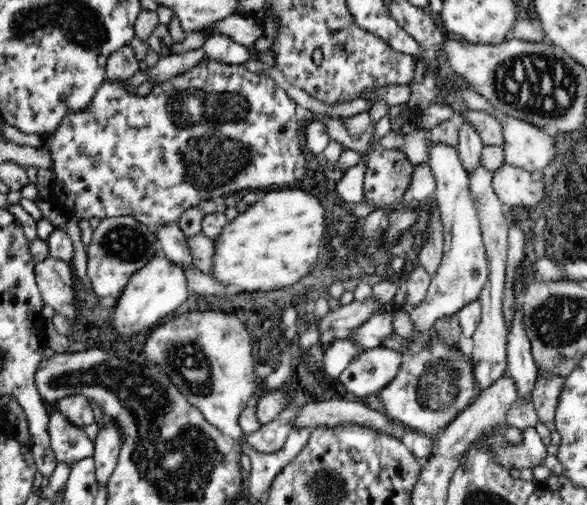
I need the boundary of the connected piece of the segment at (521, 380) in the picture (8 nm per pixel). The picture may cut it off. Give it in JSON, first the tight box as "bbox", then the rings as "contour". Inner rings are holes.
{"bbox":[506,308,539,402],"contour":[[[521,308],[515,316],[512,332],[507,336],[506,374],[514,383],[517,400],[532,402],[532,392],[536,388],[539,370],[536,368],[530,341],[524,333],[521,321]]]}

